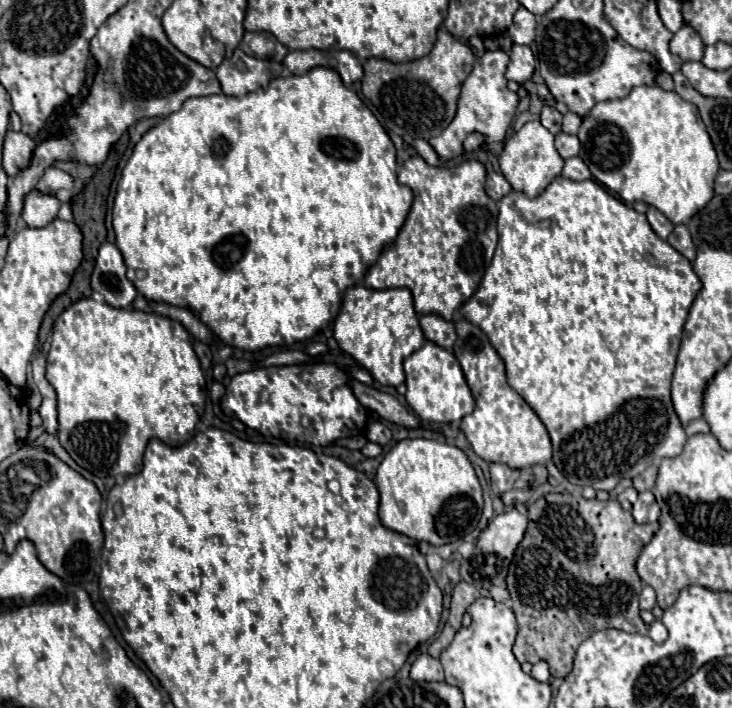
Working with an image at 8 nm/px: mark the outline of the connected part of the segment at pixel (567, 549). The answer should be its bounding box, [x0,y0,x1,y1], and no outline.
[506,493,659,677]

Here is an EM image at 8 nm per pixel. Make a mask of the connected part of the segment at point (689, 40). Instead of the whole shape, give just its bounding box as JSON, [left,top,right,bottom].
[670,25,704,61]

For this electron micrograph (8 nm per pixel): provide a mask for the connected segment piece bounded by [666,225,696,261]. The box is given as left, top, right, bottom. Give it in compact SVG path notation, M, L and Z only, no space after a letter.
M676 225L674 231L668 235L666 241L668 241L676 251L680 251L684 257L688 257L690 261L694 261L694 257L696 257L696 247L694 247L694 243L692 243L692 237L688 235L686 225Z

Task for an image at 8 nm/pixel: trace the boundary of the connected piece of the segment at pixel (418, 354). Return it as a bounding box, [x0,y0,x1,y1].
[404,341,474,423]

